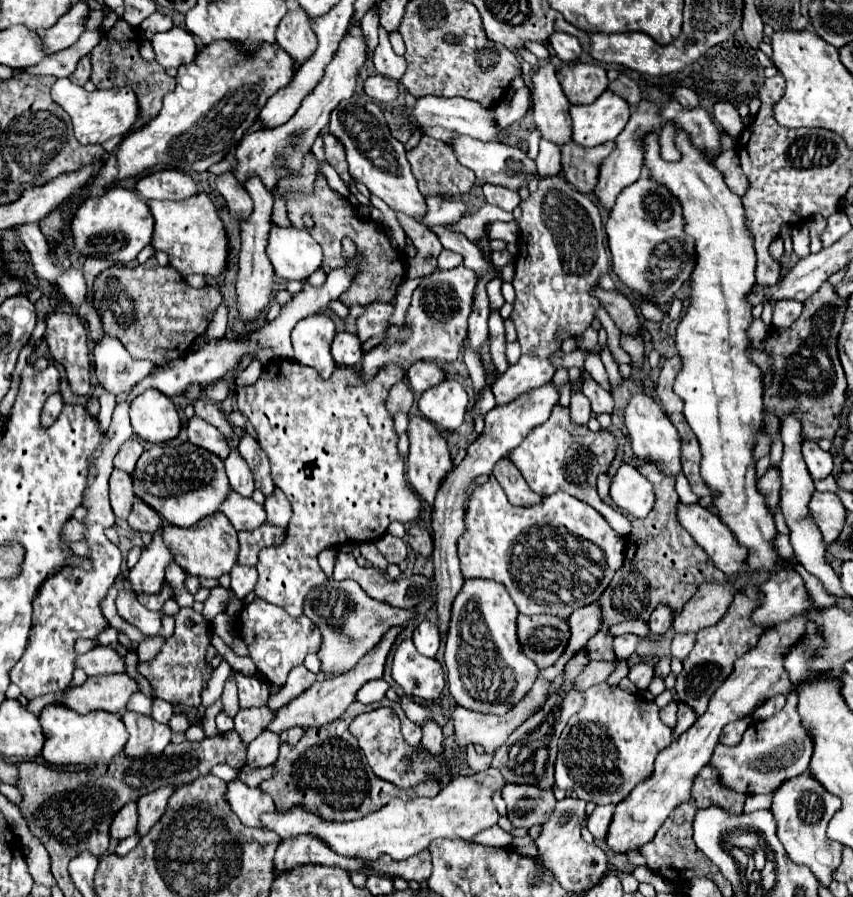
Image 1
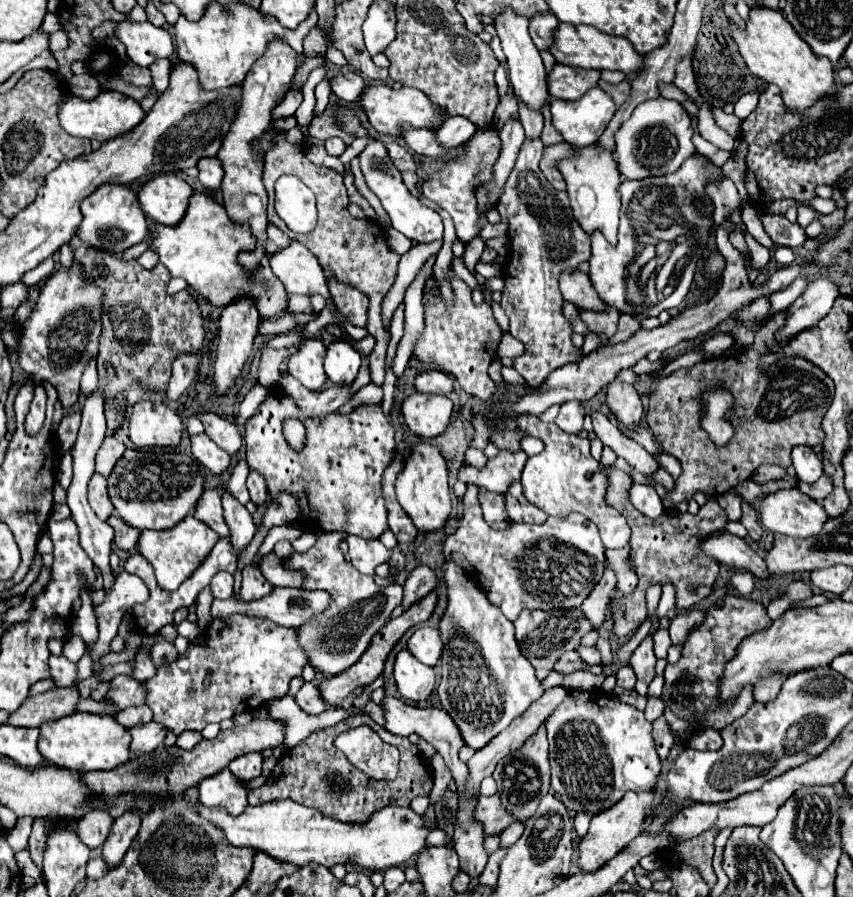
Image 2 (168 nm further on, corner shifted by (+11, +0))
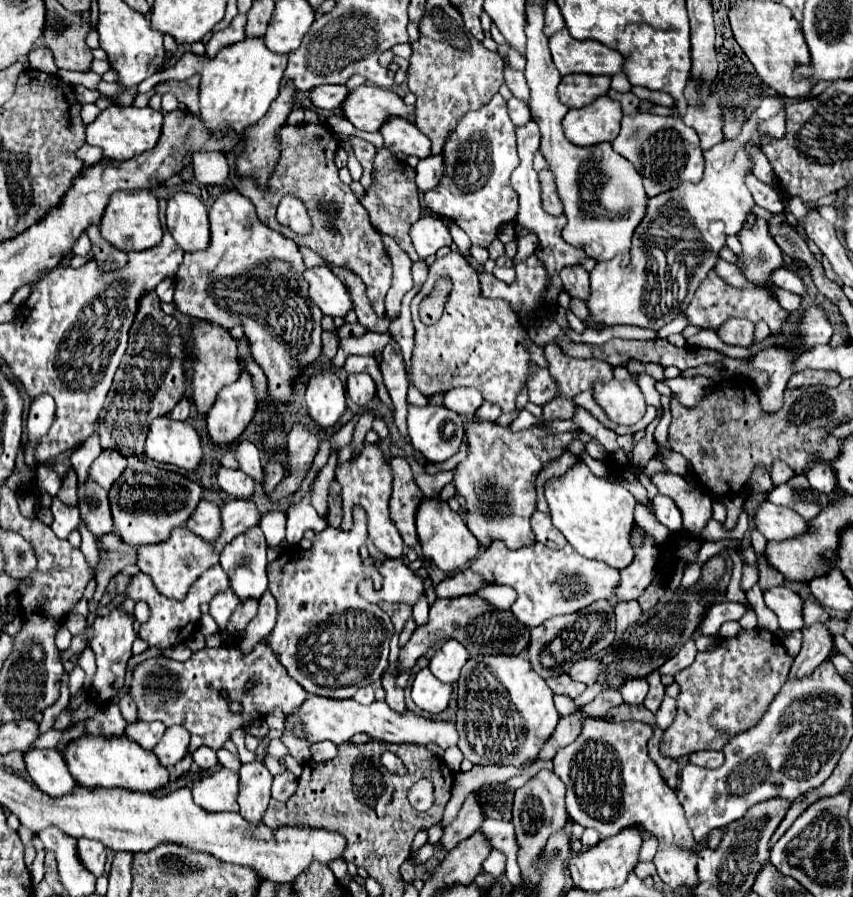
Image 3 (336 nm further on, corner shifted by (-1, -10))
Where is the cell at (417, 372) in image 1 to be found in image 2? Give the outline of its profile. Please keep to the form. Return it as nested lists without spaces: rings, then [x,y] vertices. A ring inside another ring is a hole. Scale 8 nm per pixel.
[[[429,370],[429,372],[421,372],[417,374],[415,378],[415,388],[419,392],[425,392],[425,394],[441,394],[441,396],[447,396],[455,390],[453,386],[453,378],[439,372],[439,370]]]

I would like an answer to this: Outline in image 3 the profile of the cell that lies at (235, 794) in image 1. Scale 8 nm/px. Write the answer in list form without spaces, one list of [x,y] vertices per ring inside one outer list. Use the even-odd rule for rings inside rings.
[[[219,768],[211,770],[207,776],[197,780],[193,784],[193,800],[201,808],[207,808],[209,812],[239,812],[237,804],[237,784],[239,784],[239,774]]]

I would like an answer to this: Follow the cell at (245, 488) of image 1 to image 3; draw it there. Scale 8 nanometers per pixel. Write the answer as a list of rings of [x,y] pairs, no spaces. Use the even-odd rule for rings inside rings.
[[[249,528],[247,532],[235,536],[235,540],[231,544],[225,544],[219,562],[231,578],[233,592],[241,600],[263,596],[263,592],[267,590],[267,542],[263,540],[261,528]]]

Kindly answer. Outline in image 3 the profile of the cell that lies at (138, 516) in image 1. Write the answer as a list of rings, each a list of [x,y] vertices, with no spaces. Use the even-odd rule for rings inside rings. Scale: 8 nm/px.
[[[105,534],[101,538],[101,542],[103,542],[105,552],[101,554],[101,562],[99,562],[97,572],[95,572],[97,592],[95,592],[95,598],[89,602],[91,608],[95,608],[95,604],[103,596],[103,592],[105,592],[105,588],[109,584],[109,578],[119,574],[125,566],[137,562],[137,548],[129,546],[129,544],[123,544],[123,540],[119,540],[119,536]]]

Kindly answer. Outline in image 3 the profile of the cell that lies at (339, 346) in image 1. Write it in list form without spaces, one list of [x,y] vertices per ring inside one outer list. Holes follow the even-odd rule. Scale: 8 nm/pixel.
[[[349,374],[347,376],[347,396],[361,408],[365,408],[375,398],[375,382],[369,374]]]

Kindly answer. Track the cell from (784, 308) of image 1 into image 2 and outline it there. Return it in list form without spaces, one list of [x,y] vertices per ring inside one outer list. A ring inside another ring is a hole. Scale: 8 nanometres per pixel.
[[[759,298],[747,306],[743,306],[737,314],[735,314],[735,320],[741,322],[741,324],[747,324],[747,322],[759,322],[763,320],[765,316],[769,314],[769,300],[767,298]]]

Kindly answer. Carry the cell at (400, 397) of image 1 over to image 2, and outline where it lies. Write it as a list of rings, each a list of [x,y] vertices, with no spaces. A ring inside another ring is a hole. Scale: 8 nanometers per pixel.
[[[285,132],[275,134],[271,148],[267,150],[265,156],[265,170],[263,170],[263,182],[269,194],[269,206],[267,206],[267,220],[269,224],[281,228],[283,222],[279,220],[279,216],[273,210],[273,186],[275,180],[283,174],[293,174],[299,180],[303,180],[317,198],[317,212],[319,212],[319,220],[317,226],[309,232],[309,234],[295,234],[291,230],[287,230],[285,234],[291,240],[297,240],[301,244],[305,244],[319,260],[319,264],[325,268],[327,276],[335,276],[337,280],[355,286],[357,290],[361,290],[369,299],[368,321],[366,328],[368,333],[375,338],[375,348],[371,352],[369,358],[369,370],[371,370],[371,382],[377,386],[383,386],[383,378],[385,378],[385,352],[387,352],[387,334],[383,327],[381,312],[382,302],[385,294],[389,292],[389,288],[395,282],[397,276],[397,264],[399,264],[399,254],[393,252],[387,242],[385,242],[385,232],[383,228],[375,222],[375,220],[357,220],[349,214],[347,206],[349,206],[349,198],[347,198],[347,190],[343,184],[343,176],[337,174],[335,170],[323,168],[323,166],[315,166],[301,148],[297,148],[297,144],[291,144],[285,136]]]

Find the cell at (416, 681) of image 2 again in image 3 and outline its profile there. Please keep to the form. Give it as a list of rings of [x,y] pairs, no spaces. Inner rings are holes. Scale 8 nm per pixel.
[[[421,668],[413,680],[411,698],[421,710],[429,714],[443,712],[451,698],[451,684],[443,684],[431,674],[429,668]]]

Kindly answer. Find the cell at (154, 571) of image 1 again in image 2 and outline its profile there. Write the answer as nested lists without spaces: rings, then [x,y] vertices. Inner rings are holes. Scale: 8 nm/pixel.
[[[119,572],[109,590],[105,590],[105,600],[99,606],[93,606],[99,624],[99,636],[91,644],[89,652],[93,660],[101,660],[111,652],[111,642],[117,636],[119,622],[125,612],[129,612],[135,604],[147,600],[147,586],[139,576],[131,576]]]

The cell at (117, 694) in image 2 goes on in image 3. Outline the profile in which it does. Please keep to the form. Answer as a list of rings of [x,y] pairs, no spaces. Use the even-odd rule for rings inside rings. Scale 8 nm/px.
[[[111,704],[103,710],[99,710],[89,722],[87,722],[87,734],[103,734],[103,736],[123,736],[127,728],[127,720],[123,718],[117,704]]]

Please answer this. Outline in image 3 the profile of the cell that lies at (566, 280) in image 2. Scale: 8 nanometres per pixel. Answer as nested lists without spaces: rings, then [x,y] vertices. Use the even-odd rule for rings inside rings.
[[[569,266],[561,270],[561,282],[565,292],[571,298],[579,298],[579,300],[587,300],[589,296],[589,272],[583,266]]]

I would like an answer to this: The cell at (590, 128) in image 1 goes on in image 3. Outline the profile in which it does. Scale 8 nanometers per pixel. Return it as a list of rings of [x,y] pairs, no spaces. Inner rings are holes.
[[[601,96],[585,108],[569,110],[563,118],[563,132],[579,146],[611,142],[619,134],[621,116],[619,102],[609,96]]]

